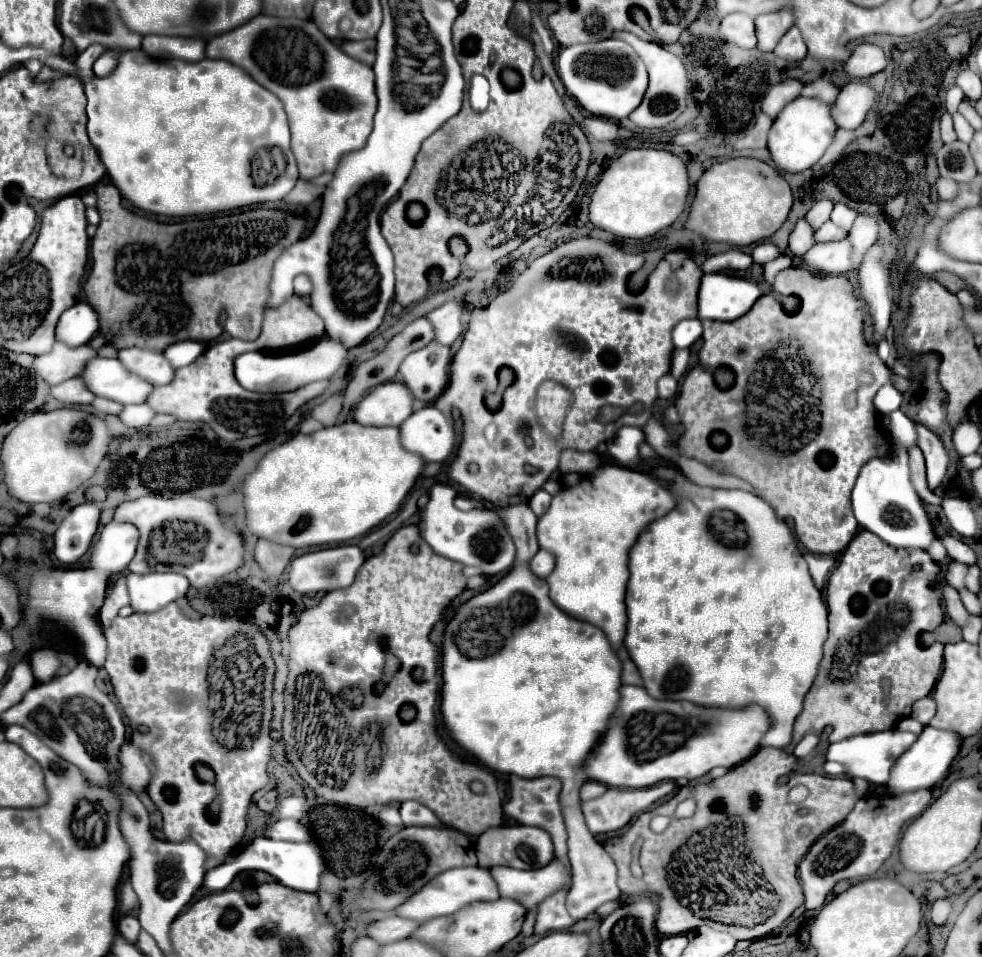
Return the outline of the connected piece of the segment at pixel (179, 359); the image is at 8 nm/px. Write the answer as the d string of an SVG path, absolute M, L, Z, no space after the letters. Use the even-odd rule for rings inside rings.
M184 340L184 342L176 342L170 344L164 354L166 358L176 366L188 366L192 364L192 360L196 360L198 356L202 356L206 352L206 344L204 342L196 342L196 340Z

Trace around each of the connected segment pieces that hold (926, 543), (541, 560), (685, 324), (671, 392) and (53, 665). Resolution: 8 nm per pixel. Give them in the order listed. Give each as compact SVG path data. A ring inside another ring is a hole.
M892 442L892 450L896 450L888 458L872 458L858 476L858 482L852 492L854 516L860 528L878 534L886 544L904 548L904 550L928 550L934 540L938 540L934 524L924 508L922 498L914 490L910 482L908 454L896 442Z
M538 550L532 560L530 560L530 570L532 574L536 574L538 578L546 578L552 570L554 570L554 556L550 552Z
M682 320L680 324L676 324L674 332L672 332L672 340L676 348L690 348L698 338L702 336L702 324L700 320Z
M666 374L666 376L662 376L658 380L658 394L660 394L660 398L674 398L676 392L678 392L678 382L676 382L674 376Z
M38 648L30 656L30 666L32 666L32 672L38 678L38 682L48 682L58 674L60 660L56 660L56 652L54 650Z

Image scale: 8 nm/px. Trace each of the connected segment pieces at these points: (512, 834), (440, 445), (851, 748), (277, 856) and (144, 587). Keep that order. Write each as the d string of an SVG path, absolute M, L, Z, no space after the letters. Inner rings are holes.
M510 824L510 826L498 826L498 828L486 830L476 840L476 856L482 868L510 866L518 870L536 870L536 868L544 868L554 860L554 844L548 832L544 832L542 828Z
M434 406L416 410L400 426L402 446L428 462L446 462L456 454L458 436L454 424Z
M902 720L892 730L886 730L886 732L872 732L872 734L860 734L860 736L852 736L852 738L846 738L842 742L834 742L826 748L826 760L834 760L834 762L840 762L848 768L848 776L850 778L864 778L872 784L878 784L878 786L886 786L888 784L888 776L890 776L890 770L892 770L892 764L896 764L896 760L902 756L902 752L906 752L914 742L916 742L916 734L912 732L903 732L906 728L909 729L909 723L902 723Z
M256 838L250 846L246 846L240 852L240 856L234 862L224 862L222 866L212 868L204 878L204 886L210 892L220 892L228 888L228 884L234 880L238 872L262 870L274 876L280 884L288 888L302 890L302 892L316 892L320 884L320 874L324 872L324 868L326 868L326 862L324 862L322 850L314 842L282 842L282 840L272 840L272 838Z
M176 572L128 574L130 606L134 612L156 612L166 604L186 596L188 588L188 578Z

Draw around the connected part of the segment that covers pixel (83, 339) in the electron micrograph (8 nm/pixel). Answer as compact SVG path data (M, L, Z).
M78 302L68 308L56 326L56 338L68 346L82 346L98 332L98 312L88 302Z

